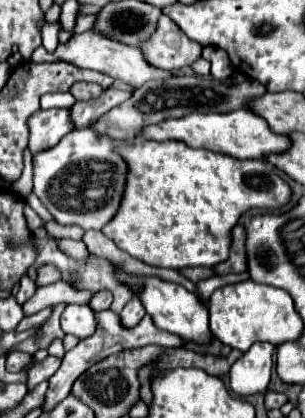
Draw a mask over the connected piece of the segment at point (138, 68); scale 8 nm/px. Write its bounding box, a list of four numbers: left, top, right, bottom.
[31,31,173,89]

